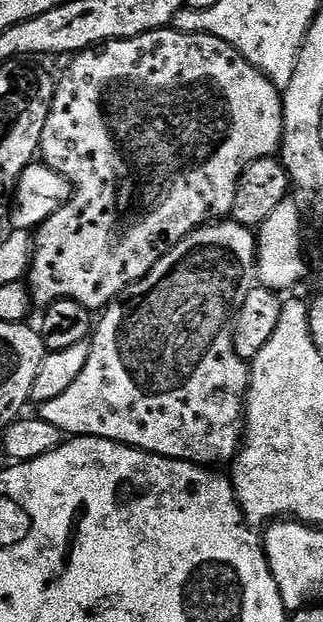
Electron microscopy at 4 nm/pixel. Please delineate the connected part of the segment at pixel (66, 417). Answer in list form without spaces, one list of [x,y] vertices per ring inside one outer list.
[[[220,219],[185,235],[185,239],[174,245],[141,280],[134,281],[119,298],[102,310],[103,318],[100,321],[98,318],[89,338],[89,360],[81,375],[77,375],[76,381],[63,394],[57,395],[57,399],[38,406],[37,416],[45,419],[45,423],[53,423],[53,427],[57,427],[64,435],[109,439],[122,445],[131,445],[135,449],[143,449],[147,453],[171,457],[174,461],[188,461],[204,467],[223,467],[234,461],[245,436],[245,406],[247,388],[251,382],[248,362],[242,361],[235,350],[235,321],[245,303],[245,295],[249,295],[249,291],[256,288],[258,272],[257,237],[243,225],[230,219]]]

